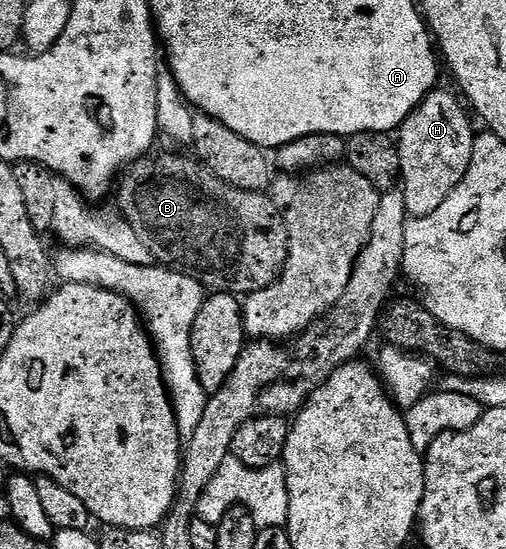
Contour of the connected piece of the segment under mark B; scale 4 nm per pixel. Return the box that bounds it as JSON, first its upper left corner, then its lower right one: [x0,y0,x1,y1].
[116,152,290,298]

